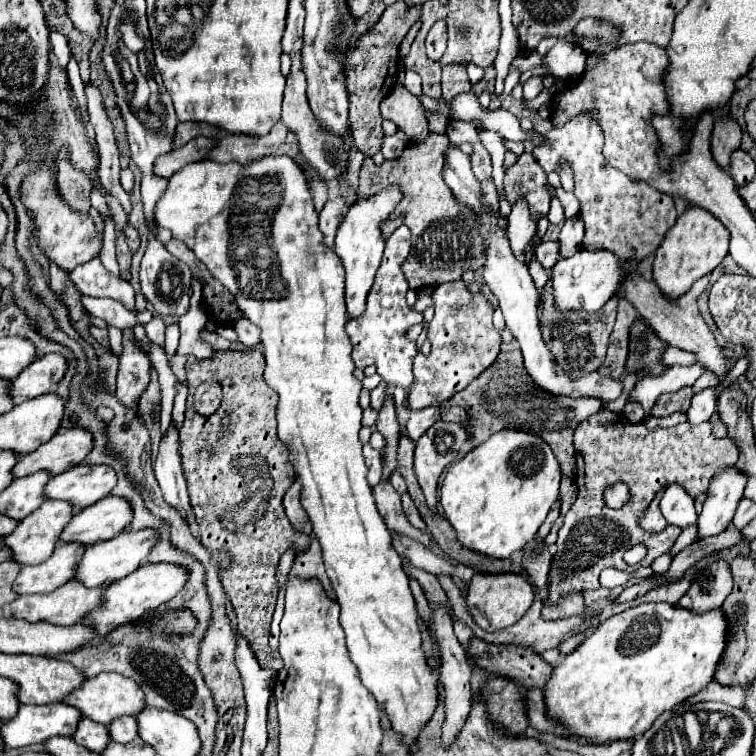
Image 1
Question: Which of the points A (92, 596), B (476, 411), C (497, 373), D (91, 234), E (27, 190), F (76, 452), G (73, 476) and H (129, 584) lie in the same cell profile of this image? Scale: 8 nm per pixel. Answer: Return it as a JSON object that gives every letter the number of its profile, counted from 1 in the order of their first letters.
{"A":1,"B":2,"C":2,"D":3,"E":3,"F":4,"G":5,"H":6}

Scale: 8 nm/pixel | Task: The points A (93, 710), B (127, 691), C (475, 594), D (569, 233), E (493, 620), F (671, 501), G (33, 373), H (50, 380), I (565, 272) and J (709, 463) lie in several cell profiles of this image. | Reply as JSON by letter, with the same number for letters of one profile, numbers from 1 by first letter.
{"A":1,"B":1,"C":2,"D":3,"E":2,"F":4,"G":5,"H":5,"I":6,"J":7}

